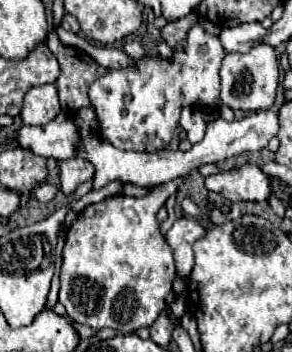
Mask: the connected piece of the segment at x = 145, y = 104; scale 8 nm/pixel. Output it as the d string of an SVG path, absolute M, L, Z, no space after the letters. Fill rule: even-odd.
M197 22L187 32L185 46L173 50L171 60L145 54L133 60L133 66L107 70L107 74L89 88L91 108L97 114L103 140L121 150L163 150L171 142L185 106L201 110L217 110L223 106L219 100L219 68L223 58L225 50L219 36L207 32L205 26Z

